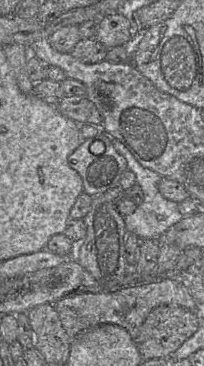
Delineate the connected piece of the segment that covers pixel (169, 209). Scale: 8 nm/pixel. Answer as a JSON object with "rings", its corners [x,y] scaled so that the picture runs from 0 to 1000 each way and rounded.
{"rings":[[[539,374],[564,407],[623,443],[627,462],[667,481],[672,500],[701,522],[701,549],[672,560],[662,577],[608,593],[623,634],[657,637],[686,656],[775,650],[863,607],[897,598],[877,579],[873,555],[799,538],[775,516],[775,503],[794,486],[770,470],[701,456],[647,423],[647,418],[574,380]]]}

